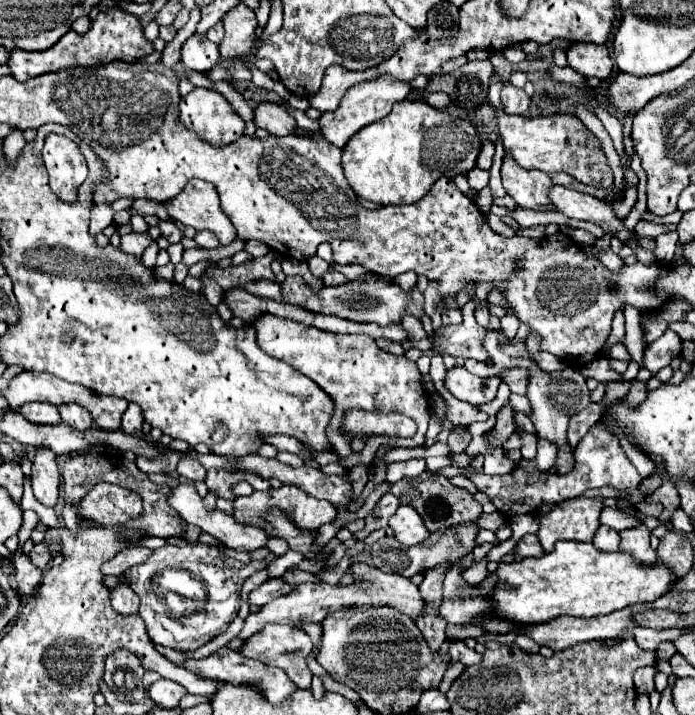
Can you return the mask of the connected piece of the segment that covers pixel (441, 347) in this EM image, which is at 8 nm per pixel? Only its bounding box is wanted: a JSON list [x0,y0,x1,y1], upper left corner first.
[434,281,494,363]

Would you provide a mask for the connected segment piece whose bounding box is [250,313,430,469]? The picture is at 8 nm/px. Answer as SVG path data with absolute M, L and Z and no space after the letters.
M272 313L258 315L254 321L250 321L250 325L256 331L256 343L260 345L262 351L292 365L294 369L310 377L336 401L334 417L330 419L330 441L334 443L334 451L342 455L344 469L350 469L358 463L368 465L380 447L380 443L368 443L364 445L362 453L350 451L352 437L344 431L342 421L346 411L350 411L352 407L358 407L362 411L376 409L380 413L406 415L416 421L418 431L414 433L414 437L408 439L388 437L388 443L394 447L418 447L424 443L424 433L430 421L430 401L428 401L428 393L420 385L420 371L416 363L408 361L406 357L398 357L398 355L390 355L388 351L382 351L368 335L328 333L298 321L282 319Z

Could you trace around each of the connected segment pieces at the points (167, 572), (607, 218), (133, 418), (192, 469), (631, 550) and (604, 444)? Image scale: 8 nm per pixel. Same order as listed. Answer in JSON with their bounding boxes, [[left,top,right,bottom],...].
[[124,543,266,651],[550,185,656,251],[122,403,144,435],[176,459,206,481],[620,527,658,565],[470,427,642,517]]

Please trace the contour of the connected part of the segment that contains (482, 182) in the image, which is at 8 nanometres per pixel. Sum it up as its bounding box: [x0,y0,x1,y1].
[468,167,488,191]

